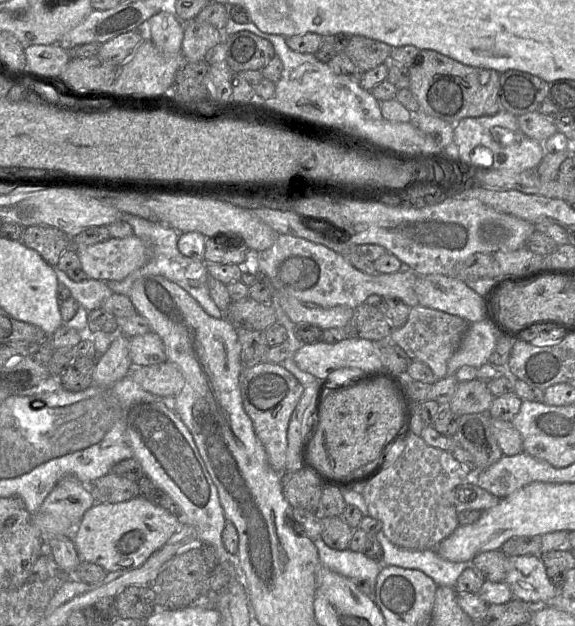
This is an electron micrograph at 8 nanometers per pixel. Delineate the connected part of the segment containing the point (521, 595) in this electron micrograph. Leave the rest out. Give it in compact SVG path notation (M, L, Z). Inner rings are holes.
M522 555L510 558L505 582L513 598L524 602L546 602L557 595L557 587L550 581L539 556Z

